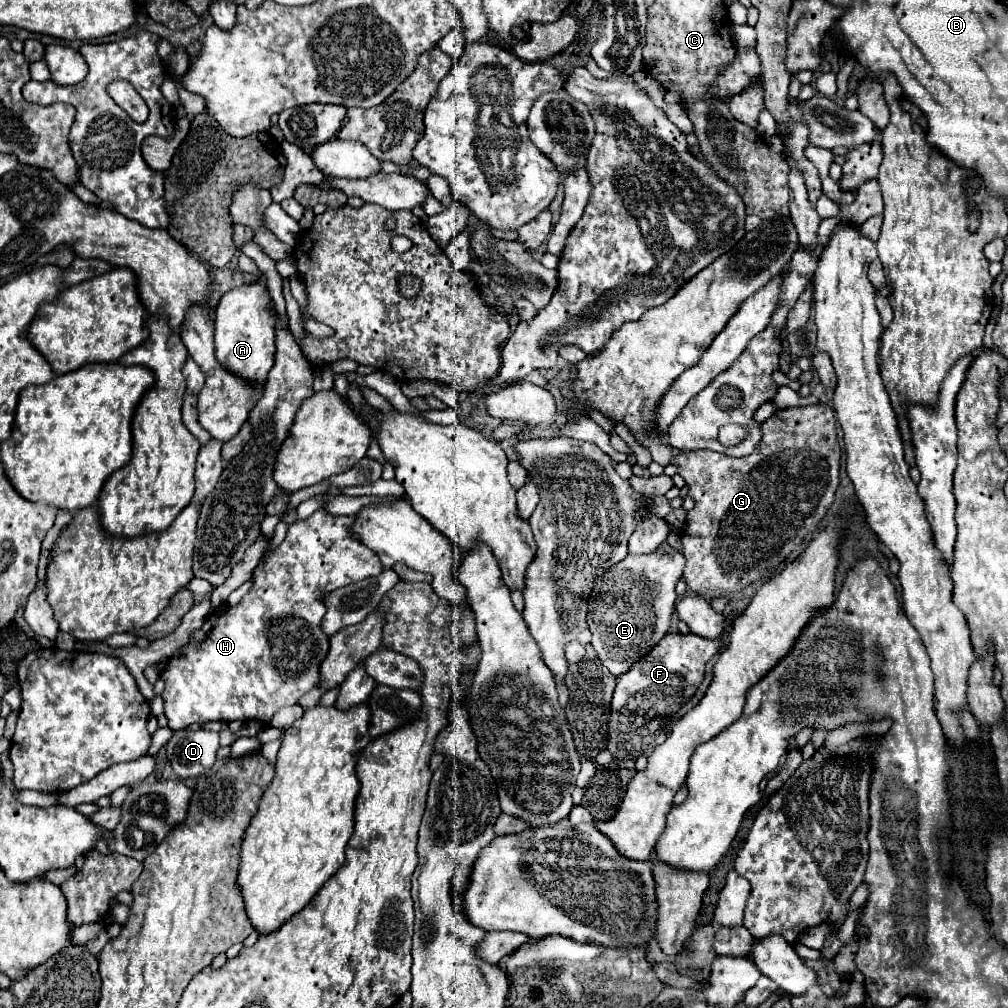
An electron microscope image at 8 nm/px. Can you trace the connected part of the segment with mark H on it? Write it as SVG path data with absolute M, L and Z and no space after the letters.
M318 509L308 519L292 523L286 539L268 553L264 563L256 565L252 589L240 599L240 603L208 615L204 625L190 635L190 641L174 651L162 673L166 683L162 699L170 729L178 731L192 723L230 723L236 719L258 719L268 725L268 719L276 709L296 705L306 691L318 685L320 663L328 653L328 637L320 627L326 613L326 605L322 603L324 595L338 587L376 577L384 571L376 553L364 547L348 531L352 519L354 517L334 517L324 509Z

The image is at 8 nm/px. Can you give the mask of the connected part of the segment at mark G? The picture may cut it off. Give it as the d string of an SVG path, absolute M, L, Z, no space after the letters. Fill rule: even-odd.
M826 403L778 409L762 425L762 441L756 453L744 459L732 459L724 453L710 449L696 449L676 453L672 465L678 467L678 475L684 477L688 495L694 499L694 509L688 511L686 527L680 535L682 555L686 557L684 579L690 591L698 595L728 595L742 591L750 583L764 577L766 571L774 571L796 549L794 541L806 541L830 509L834 493L838 489L840 471L840 445L836 435L834 409Z

